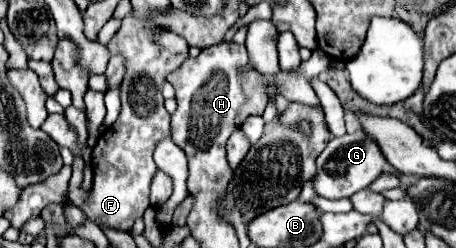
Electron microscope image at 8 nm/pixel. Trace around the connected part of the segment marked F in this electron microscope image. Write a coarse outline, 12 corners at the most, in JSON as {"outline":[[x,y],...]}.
{"outline":[[125,16],[121,114],[93,148],[87,220],[127,232],[149,208],[175,32]]}

